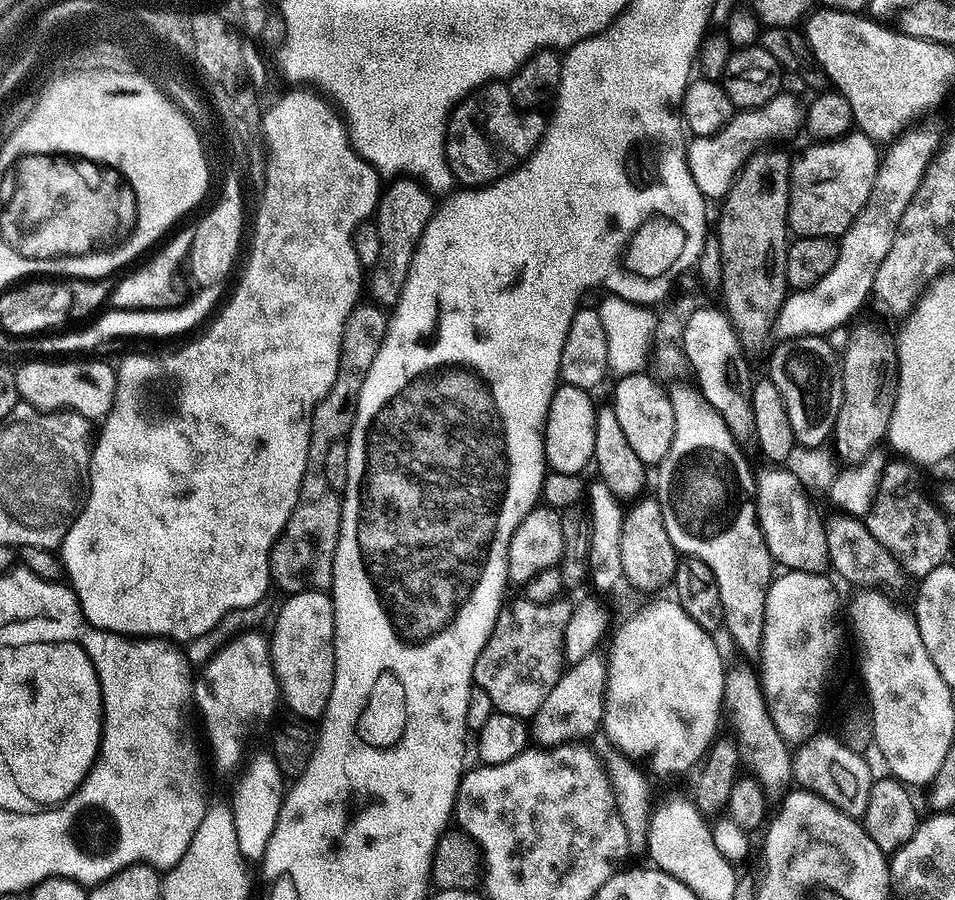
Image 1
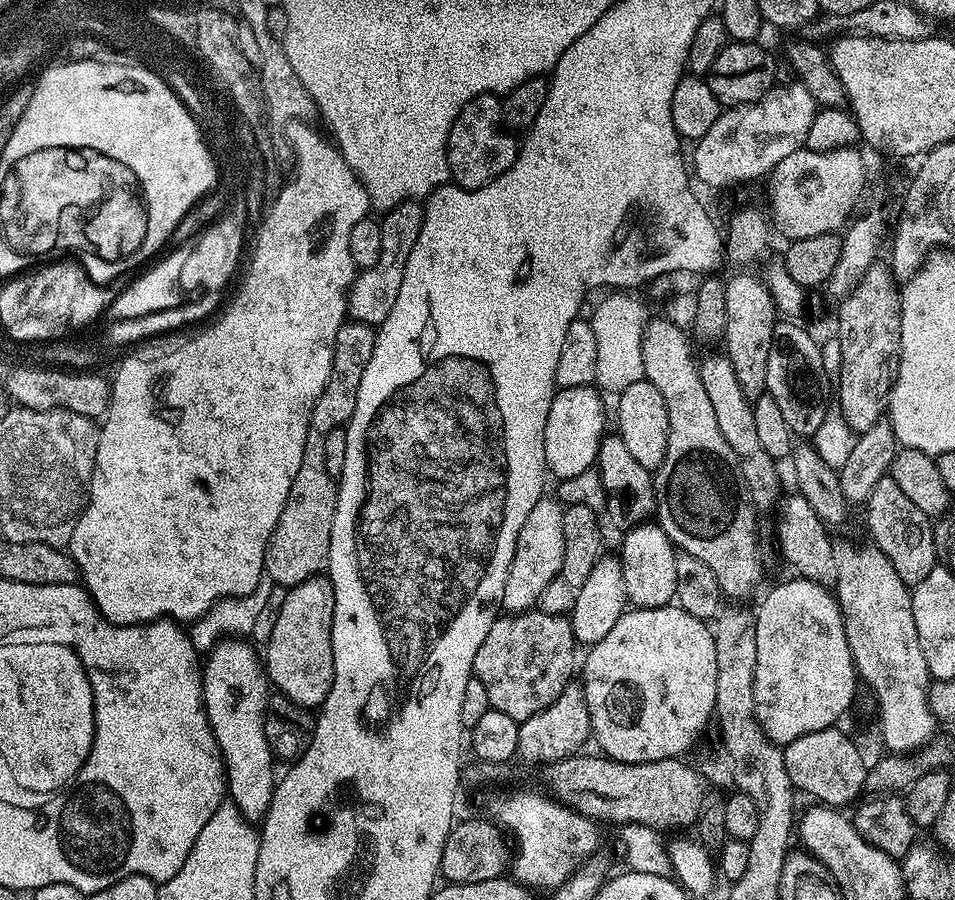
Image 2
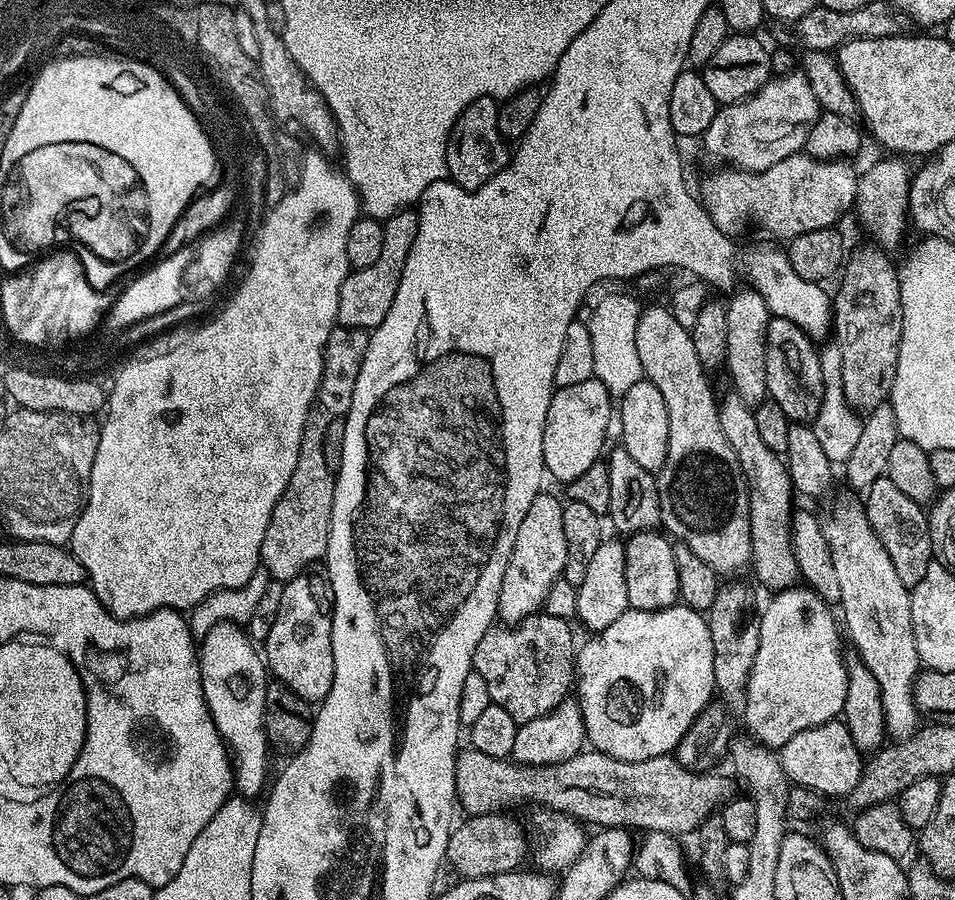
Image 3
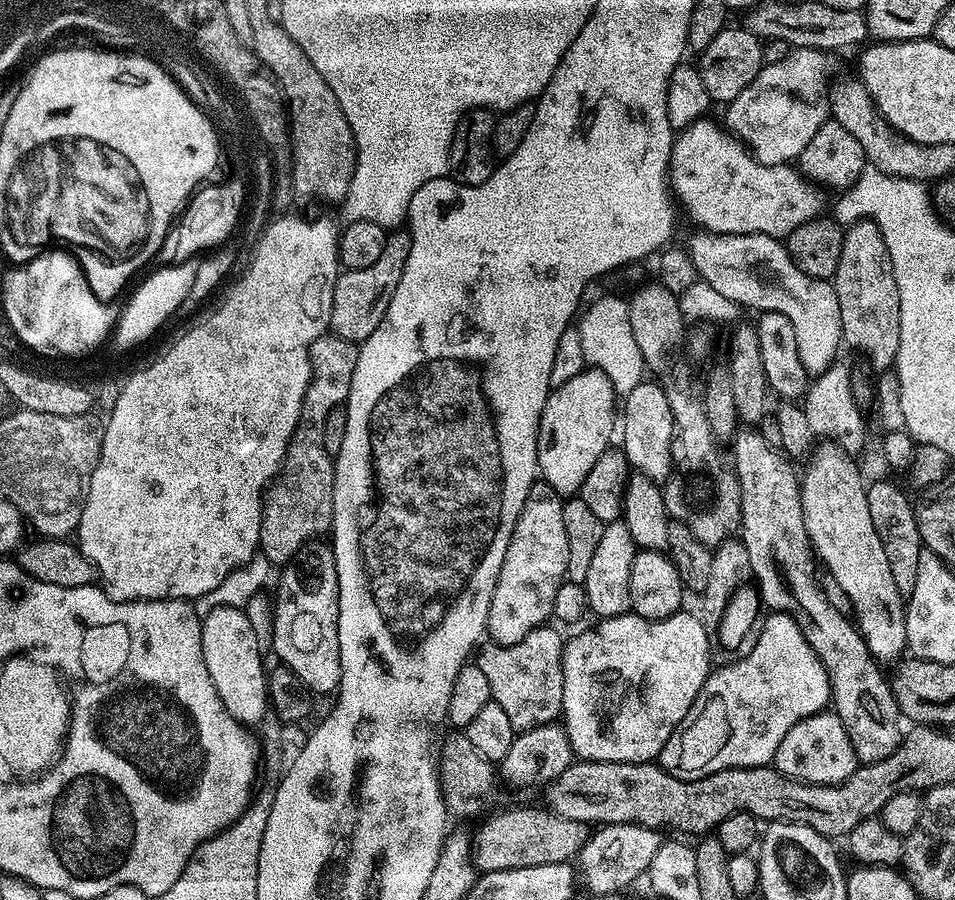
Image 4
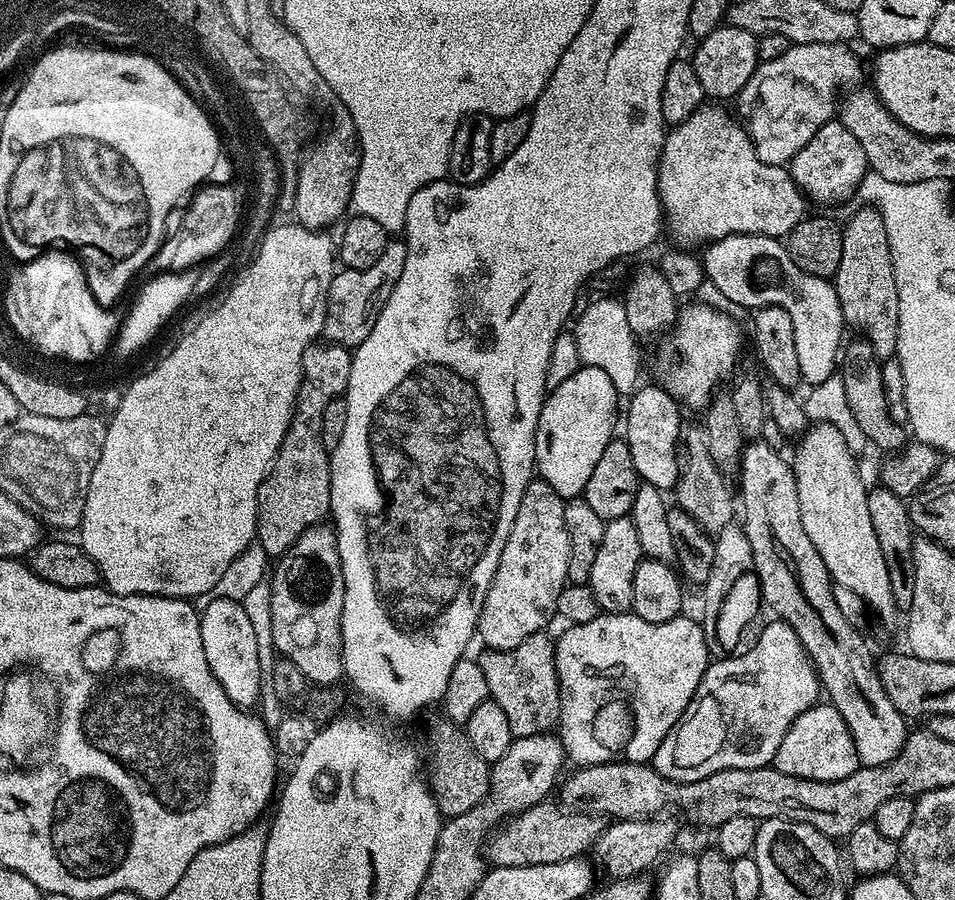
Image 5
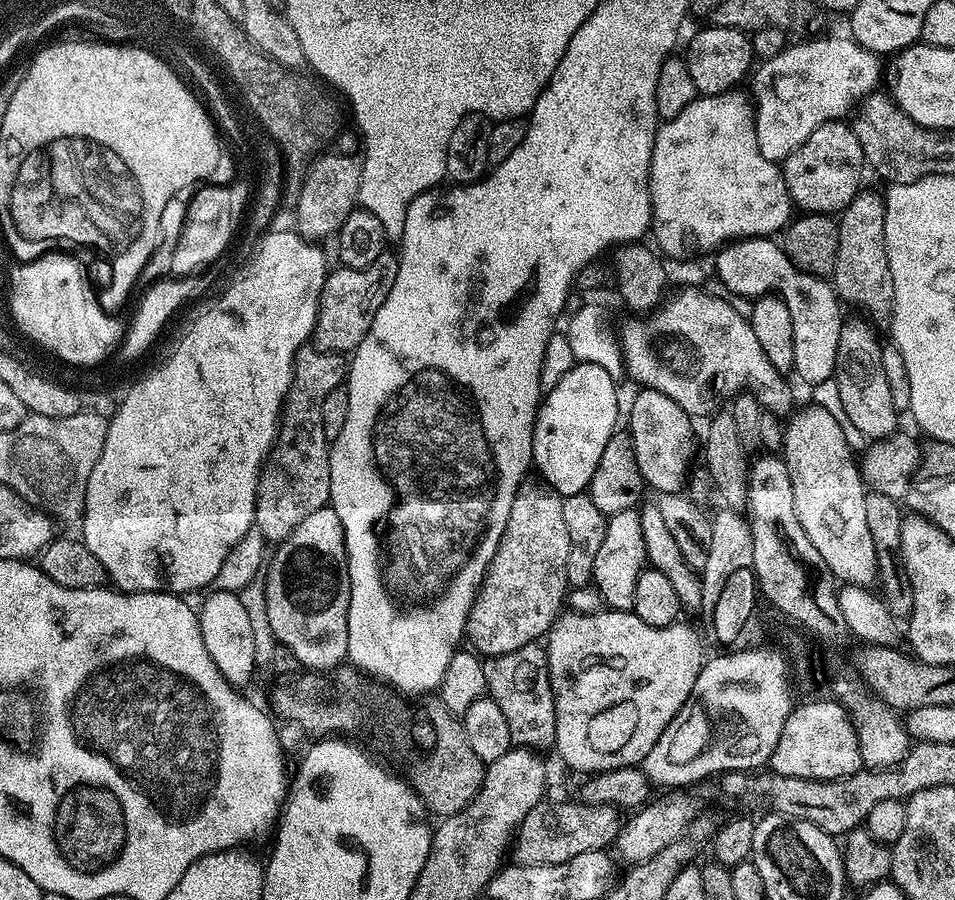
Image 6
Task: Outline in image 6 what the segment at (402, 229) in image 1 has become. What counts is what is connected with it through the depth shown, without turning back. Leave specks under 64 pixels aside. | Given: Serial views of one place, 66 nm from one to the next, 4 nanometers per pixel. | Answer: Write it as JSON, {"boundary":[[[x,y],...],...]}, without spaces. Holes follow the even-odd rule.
{"boundary":[[[384,251],[374,263],[365,268],[346,268],[343,266],[329,271],[324,277],[324,289],[320,291],[320,304],[316,311],[316,325],[312,329],[311,339],[315,347],[322,352],[351,354],[366,338],[366,330],[370,330],[370,322],[374,322],[374,314],[378,314],[378,306],[390,294],[390,286],[394,286],[394,278],[398,274],[399,259],[391,256],[391,251]]]}

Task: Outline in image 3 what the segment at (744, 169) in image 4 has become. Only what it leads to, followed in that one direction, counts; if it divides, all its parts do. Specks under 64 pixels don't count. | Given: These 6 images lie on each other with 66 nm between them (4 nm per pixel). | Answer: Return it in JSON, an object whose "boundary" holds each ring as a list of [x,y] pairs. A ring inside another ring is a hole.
{"boundary":[[[797,154],[786,158],[782,162],[774,162],[774,166],[770,166],[761,172],[745,172],[742,168],[733,168],[731,166],[721,167],[721,172],[716,172],[704,184],[704,196],[702,195],[702,203],[708,209],[710,218],[720,229],[729,234],[735,233],[735,228],[740,228],[748,219],[752,219],[760,228],[765,228],[772,236],[777,236],[781,242],[787,242],[795,238],[798,234],[810,234],[810,230],[822,230],[823,228],[831,228],[837,223],[836,219],[843,214],[844,211],[851,209],[856,201],[856,186],[858,183],[858,172],[851,168],[847,159],[838,160],[815,160],[813,156],[807,154]]]}

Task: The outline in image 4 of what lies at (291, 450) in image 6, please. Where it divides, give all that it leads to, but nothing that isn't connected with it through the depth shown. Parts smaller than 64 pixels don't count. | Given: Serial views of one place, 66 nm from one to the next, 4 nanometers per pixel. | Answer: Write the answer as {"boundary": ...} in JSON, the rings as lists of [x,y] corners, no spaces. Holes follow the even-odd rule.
{"boundary":[[[325,334],[312,343],[308,353],[312,363],[312,381],[308,383],[300,421],[284,455],[284,466],[267,489],[260,519],[259,551],[272,566],[291,564],[303,548],[327,537],[332,530],[336,469],[334,457],[326,450],[324,427],[330,410],[347,401],[360,349],[357,341]]]}

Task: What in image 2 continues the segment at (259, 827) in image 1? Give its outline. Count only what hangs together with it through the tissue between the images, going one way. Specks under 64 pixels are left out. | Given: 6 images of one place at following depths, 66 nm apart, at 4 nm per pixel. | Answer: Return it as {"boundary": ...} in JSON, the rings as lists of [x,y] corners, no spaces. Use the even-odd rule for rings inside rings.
{"boundary":[[[240,638],[223,639],[207,653],[202,664],[204,711],[224,757],[226,792],[231,803],[238,806],[247,821],[260,822],[268,813],[278,783],[278,772],[276,776],[272,769],[274,757],[263,729],[270,681],[258,652],[256,656],[255,650],[244,643],[248,642]]]}

